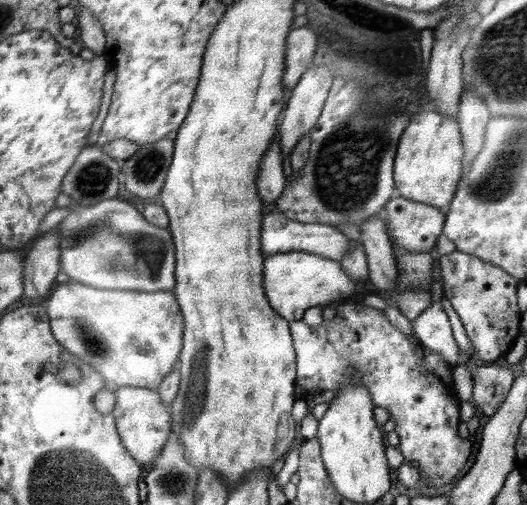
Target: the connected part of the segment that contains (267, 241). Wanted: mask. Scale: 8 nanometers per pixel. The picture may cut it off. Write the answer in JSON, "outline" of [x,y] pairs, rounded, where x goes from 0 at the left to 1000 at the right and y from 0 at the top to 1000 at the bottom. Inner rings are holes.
{"outline":[[[520,416],[503,420],[493,446],[493,495],[501,509],[541,501],[543,497],[577,497],[588,503],[600,503],[626,515],[645,517],[657,503],[657,495],[668,487],[668,473],[657,469],[649,457],[638,450],[607,442],[575,442],[545,434],[535,422]]]}

